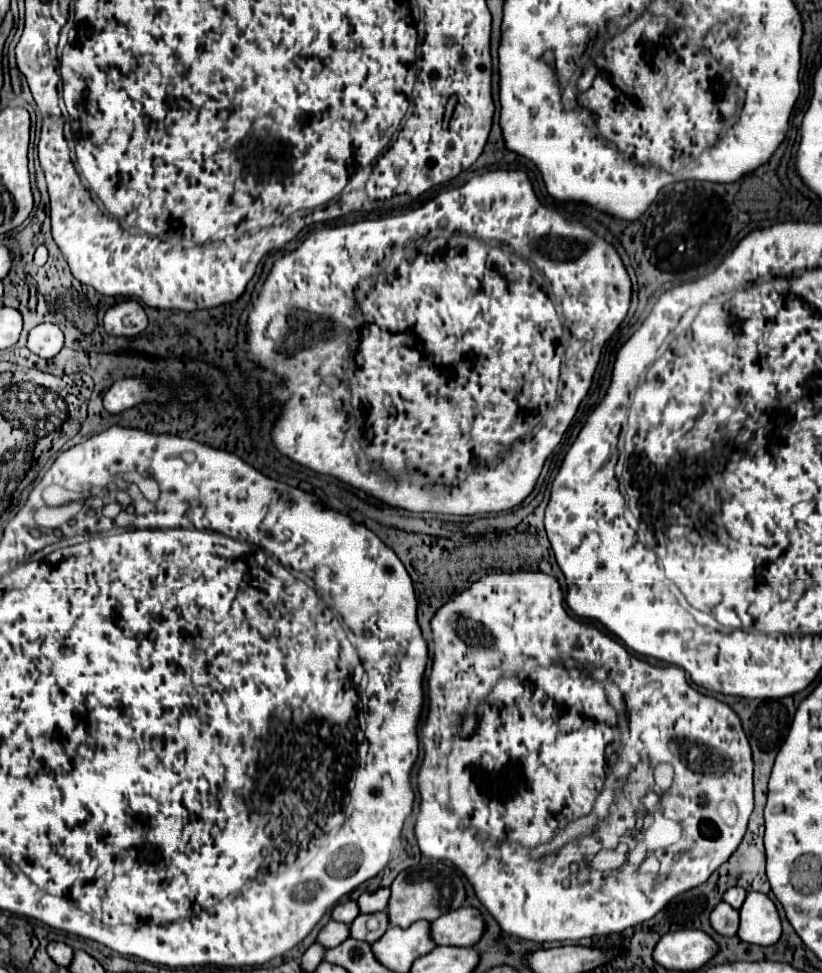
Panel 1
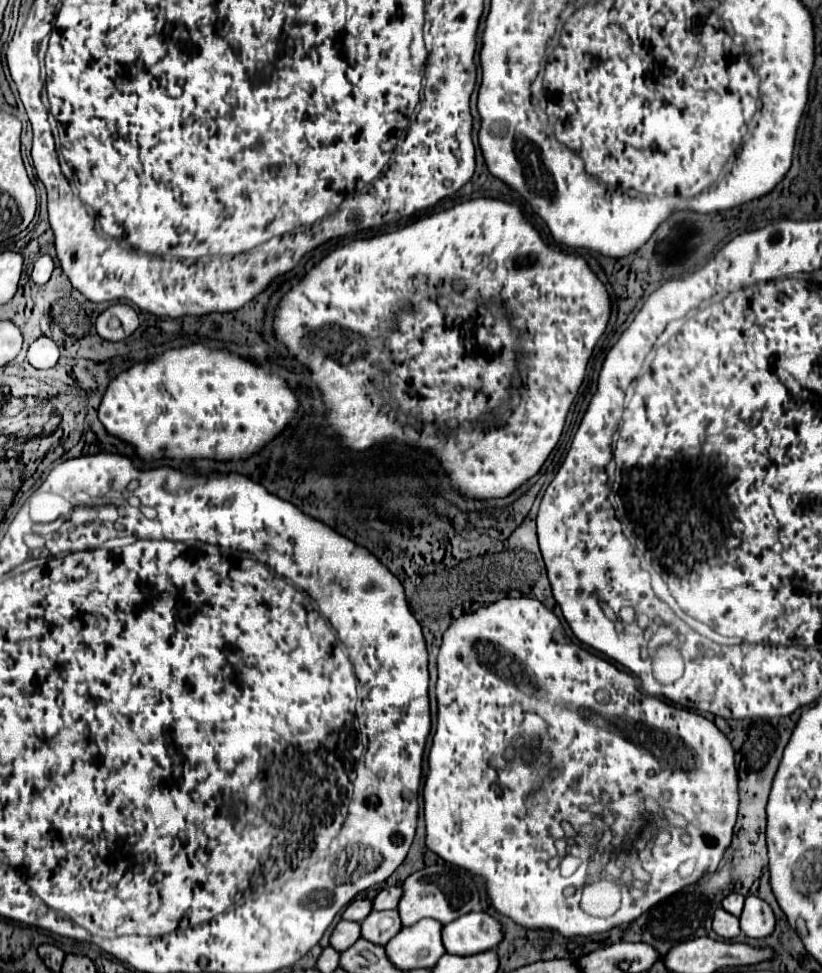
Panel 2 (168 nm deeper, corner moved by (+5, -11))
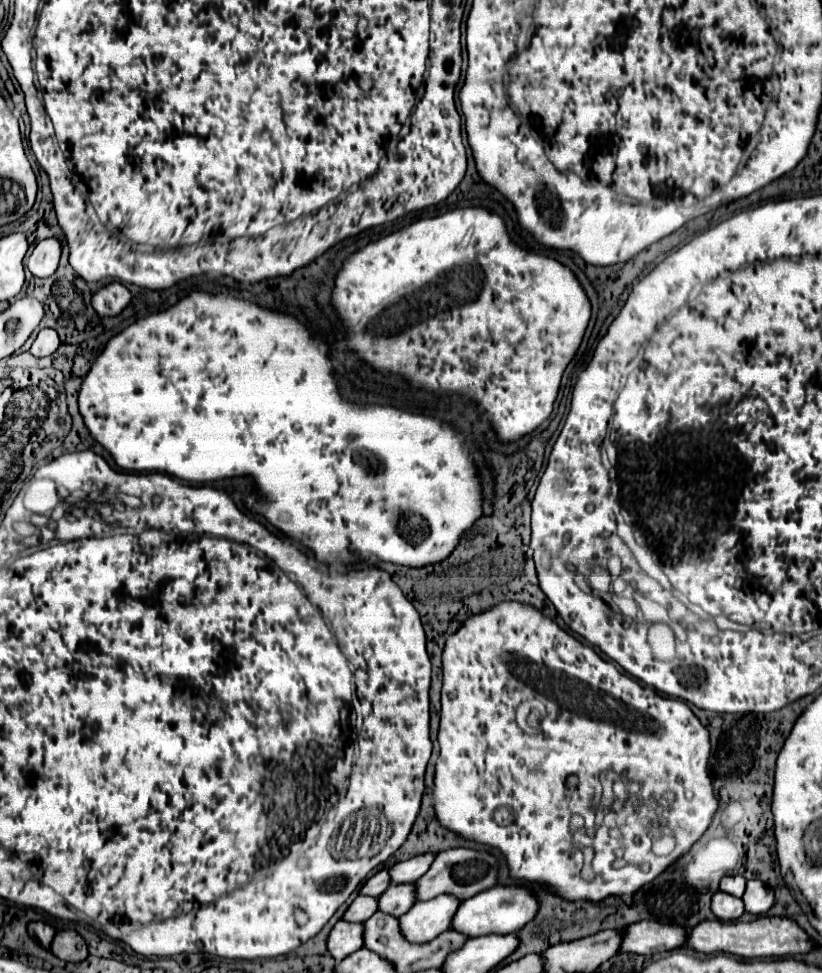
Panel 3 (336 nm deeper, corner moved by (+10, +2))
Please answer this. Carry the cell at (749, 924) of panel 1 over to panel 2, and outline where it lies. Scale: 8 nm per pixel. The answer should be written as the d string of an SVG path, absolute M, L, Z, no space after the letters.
M749 895L745 899L745 907L741 913L741 931L747 937L761 939L771 935L773 929L775 929L775 915L769 903L765 903L755 895Z

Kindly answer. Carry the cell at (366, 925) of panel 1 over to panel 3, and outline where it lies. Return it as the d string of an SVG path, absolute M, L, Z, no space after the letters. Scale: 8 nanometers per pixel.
M396 884L388 886L386 892L378 898L378 910L400 918L414 902L416 900L412 900L412 884Z

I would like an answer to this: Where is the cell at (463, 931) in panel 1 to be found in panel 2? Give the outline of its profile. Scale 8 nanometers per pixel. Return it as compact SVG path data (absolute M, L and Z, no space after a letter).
M473 911L443 927L443 945L453 955L475 955L495 949L503 937L503 923L485 911Z

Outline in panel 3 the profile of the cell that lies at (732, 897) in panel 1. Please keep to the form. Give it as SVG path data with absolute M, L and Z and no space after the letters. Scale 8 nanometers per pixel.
M724 876L720 880L720 890L726 894L732 894L736 898L740 898L744 894L746 888L746 880L742 876Z

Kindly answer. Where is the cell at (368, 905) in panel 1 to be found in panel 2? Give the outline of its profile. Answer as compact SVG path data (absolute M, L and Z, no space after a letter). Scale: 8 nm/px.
M397 885L397 887L385 887L385 889L381 889L381 891L377 893L377 897L373 899L373 909L375 909L375 911L397 909L399 897L401 897L401 885Z

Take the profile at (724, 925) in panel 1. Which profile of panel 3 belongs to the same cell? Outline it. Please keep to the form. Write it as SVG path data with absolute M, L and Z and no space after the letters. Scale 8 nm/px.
M716 892L712 898L712 912L722 922L734 922L744 914L744 904L740 898L734 898L724 892Z

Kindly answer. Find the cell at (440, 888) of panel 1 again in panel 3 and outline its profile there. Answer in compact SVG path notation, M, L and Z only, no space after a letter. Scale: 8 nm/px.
M456 848L448 852L438 852L432 860L432 866L420 880L416 880L416 900L432 900L440 894L456 896L458 900L468 900L470 896L488 890L496 884L496 872L498 872L498 858L490 852L480 850L468 850L468 848Z

